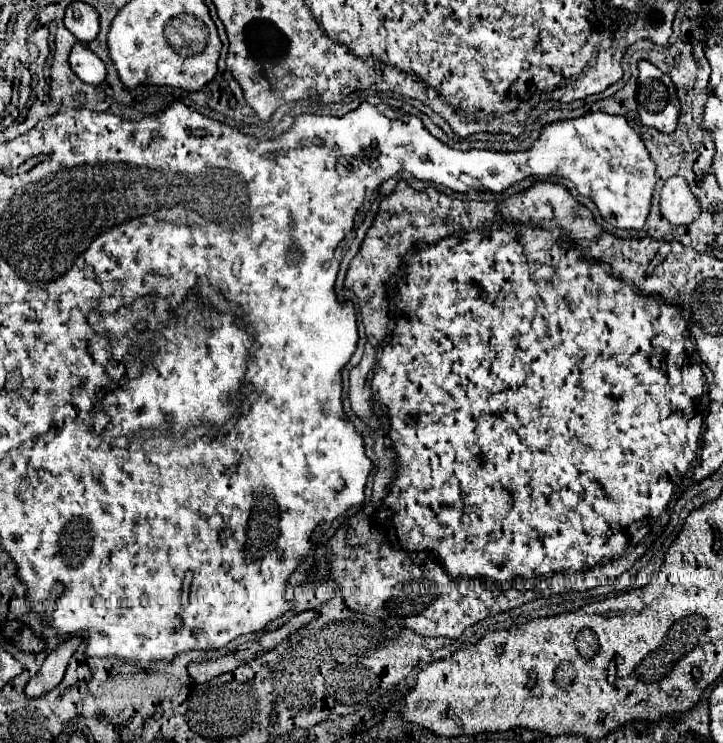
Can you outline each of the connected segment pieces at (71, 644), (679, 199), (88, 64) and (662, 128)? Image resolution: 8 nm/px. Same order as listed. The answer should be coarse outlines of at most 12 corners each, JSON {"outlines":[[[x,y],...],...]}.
{"outlines":[[[72,637],[48,653],[28,681],[26,695],[40,697],[62,681],[82,637]],[[684,177],[666,179],[660,213],[688,225],[700,213]],[[84,43],[72,47],[70,67],[84,83],[100,85],[106,67]],[[638,63],[640,123],[672,133],[680,103],[672,79]]]}

